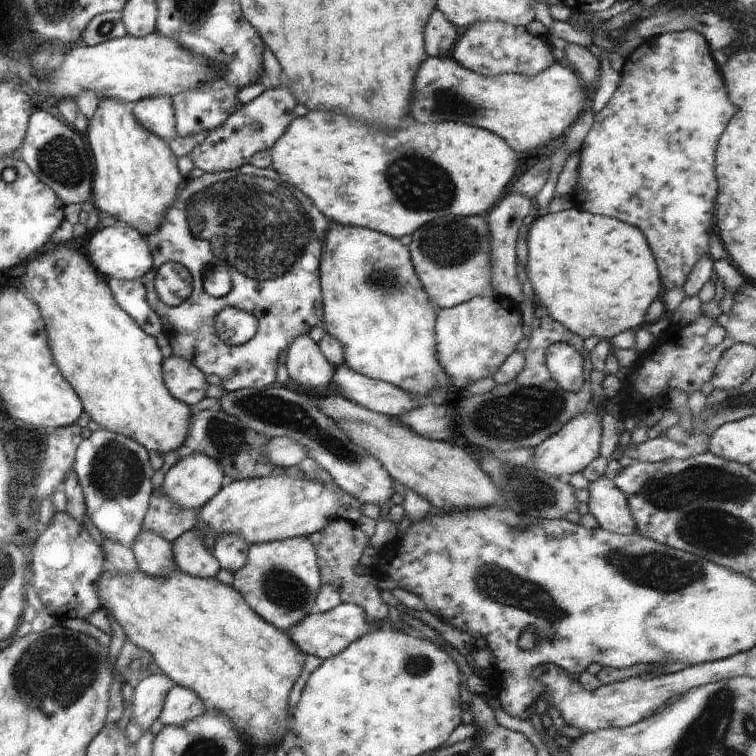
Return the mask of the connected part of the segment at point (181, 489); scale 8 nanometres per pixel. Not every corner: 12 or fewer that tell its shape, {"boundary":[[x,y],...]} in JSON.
{"boundary":[[194,452],[168,469],[161,488],[194,510],[226,482],[218,460]]}

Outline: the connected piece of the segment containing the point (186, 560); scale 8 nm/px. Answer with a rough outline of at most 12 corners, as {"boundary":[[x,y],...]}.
{"boundary":[[194,528],[173,546],[178,569],[215,578],[222,566]]}

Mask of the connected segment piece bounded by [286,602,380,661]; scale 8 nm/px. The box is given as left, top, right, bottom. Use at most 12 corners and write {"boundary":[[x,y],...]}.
{"boundary":[[342,602],[286,633],[324,661],[375,629],[367,612]]}

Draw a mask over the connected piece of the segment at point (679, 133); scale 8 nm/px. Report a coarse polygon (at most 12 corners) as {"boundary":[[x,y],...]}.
{"boundary":[[644,39],[580,148],[577,210],[664,291],[709,252],[735,108],[707,41]]}

